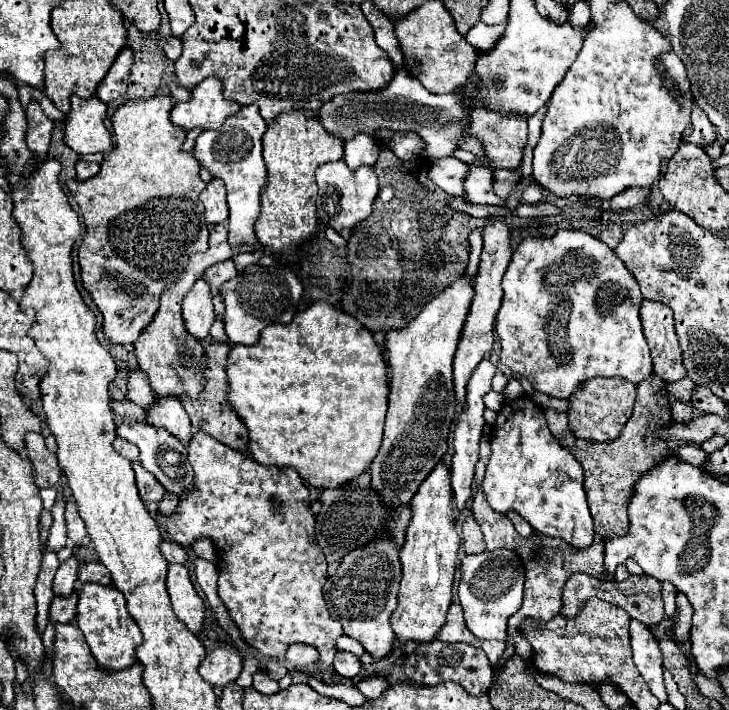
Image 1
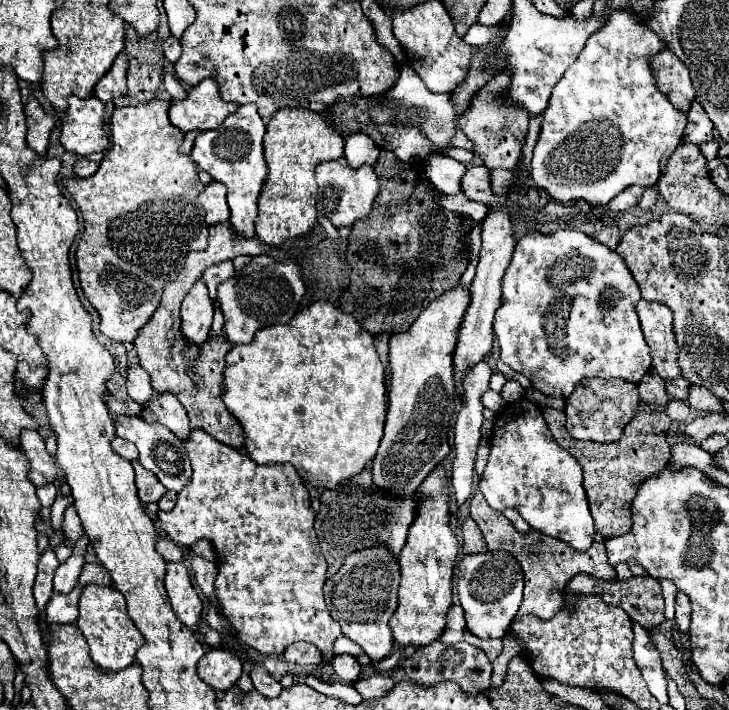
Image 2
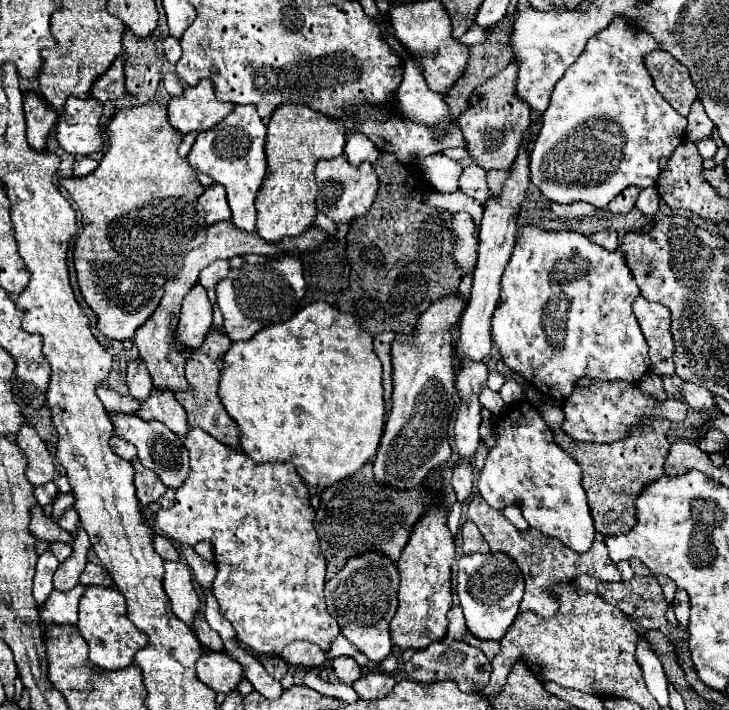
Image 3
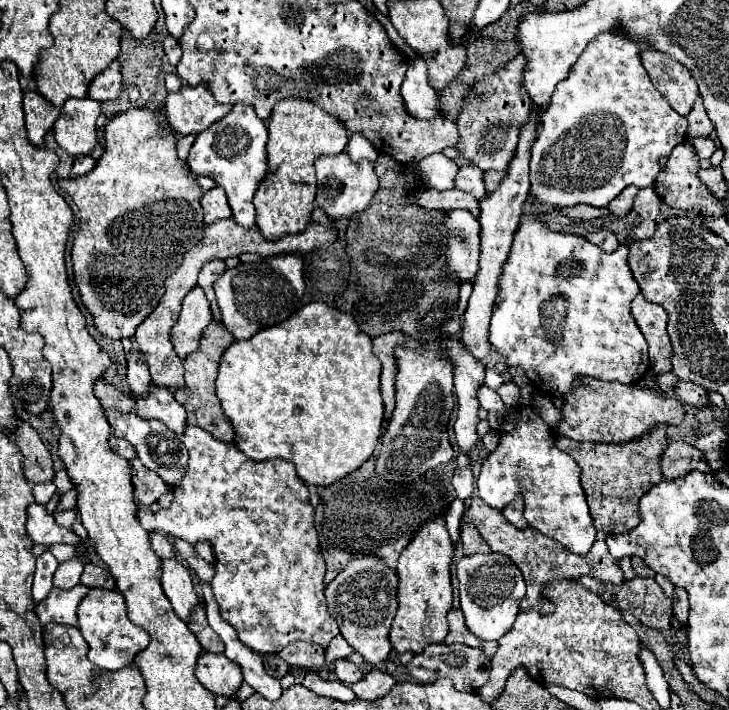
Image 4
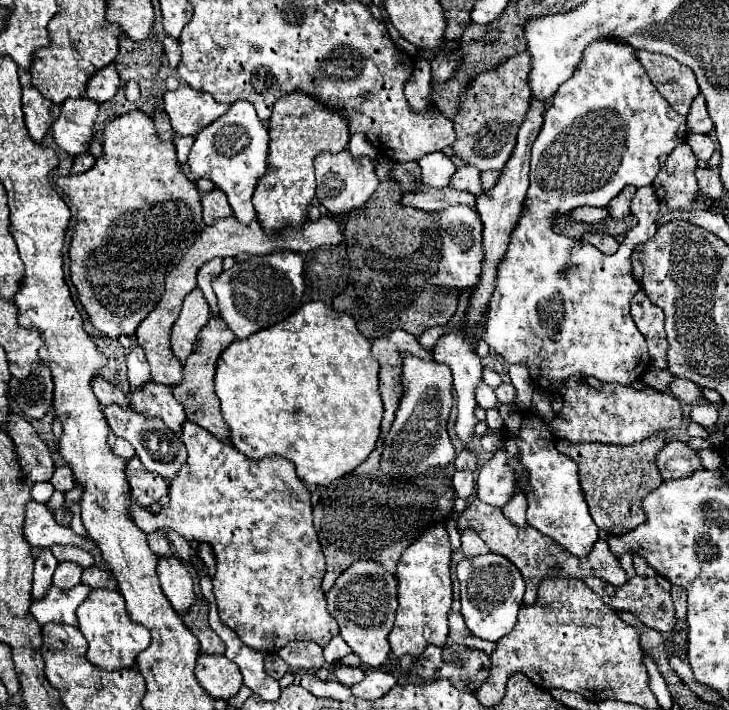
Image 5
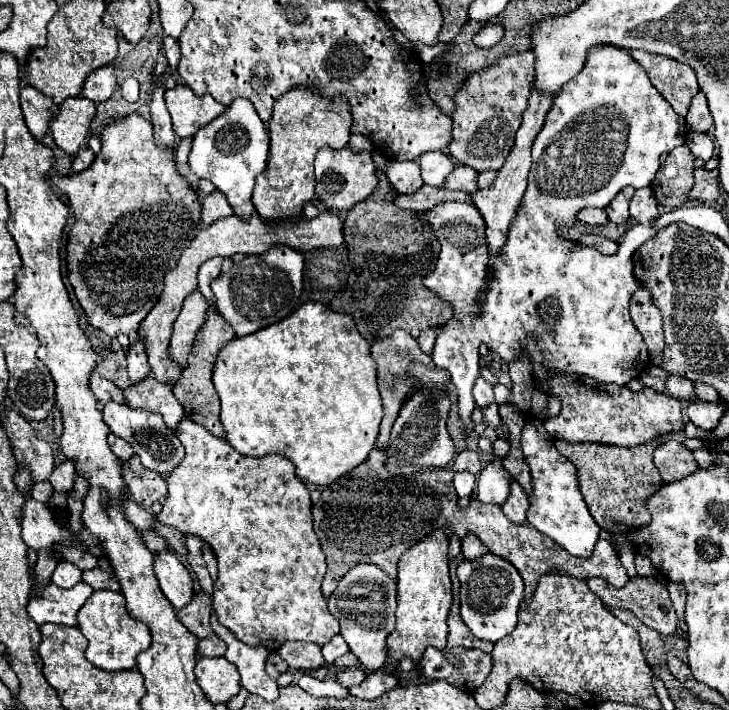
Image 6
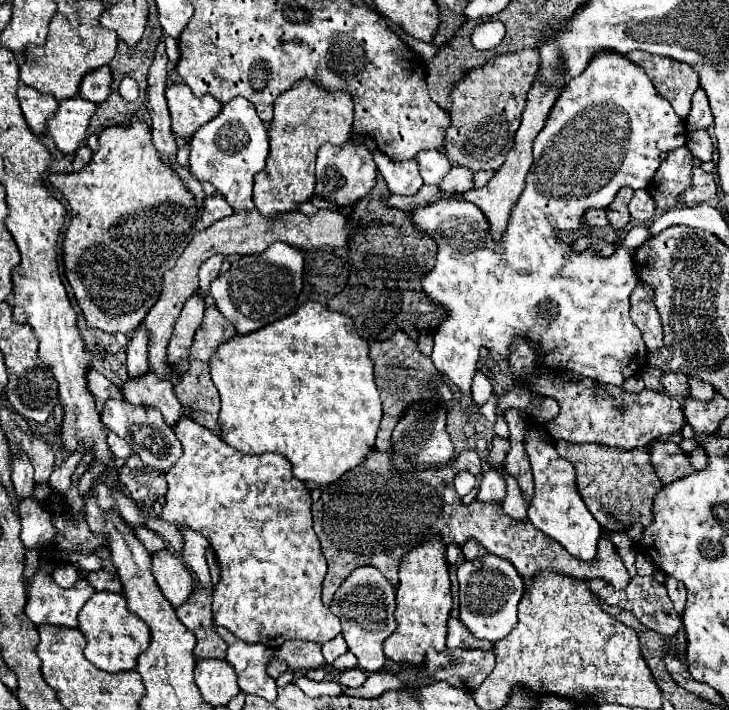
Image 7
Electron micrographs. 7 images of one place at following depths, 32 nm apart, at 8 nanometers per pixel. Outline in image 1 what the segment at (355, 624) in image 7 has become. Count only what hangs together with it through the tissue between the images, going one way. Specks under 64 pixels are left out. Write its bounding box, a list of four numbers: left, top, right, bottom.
[324,538,402,658]

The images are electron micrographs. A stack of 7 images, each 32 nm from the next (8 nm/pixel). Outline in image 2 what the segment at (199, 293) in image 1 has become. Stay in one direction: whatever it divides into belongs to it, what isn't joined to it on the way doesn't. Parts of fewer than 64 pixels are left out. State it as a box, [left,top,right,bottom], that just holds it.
[180,280,214,346]

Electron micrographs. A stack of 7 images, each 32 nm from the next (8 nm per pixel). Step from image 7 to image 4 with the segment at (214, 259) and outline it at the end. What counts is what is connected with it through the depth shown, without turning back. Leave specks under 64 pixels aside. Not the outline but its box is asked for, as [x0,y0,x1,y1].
[198,260,226,322]

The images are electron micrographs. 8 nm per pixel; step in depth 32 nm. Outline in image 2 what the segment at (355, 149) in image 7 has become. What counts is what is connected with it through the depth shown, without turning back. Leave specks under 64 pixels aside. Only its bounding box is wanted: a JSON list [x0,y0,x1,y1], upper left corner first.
[316,158,378,228]

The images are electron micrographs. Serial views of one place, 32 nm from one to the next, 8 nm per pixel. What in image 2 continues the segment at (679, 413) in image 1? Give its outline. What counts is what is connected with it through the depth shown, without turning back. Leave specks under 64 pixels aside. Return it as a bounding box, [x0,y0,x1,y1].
[664,400,690,422]

